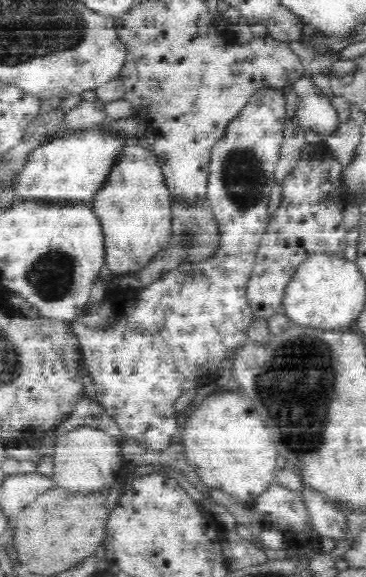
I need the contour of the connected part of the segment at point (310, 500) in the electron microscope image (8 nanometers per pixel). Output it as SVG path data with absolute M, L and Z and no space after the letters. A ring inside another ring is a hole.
M303 487L306 510L312 528L319 537L327 537L337 543L346 538L349 531L347 515L331 506L321 495L316 495L311 490Z

